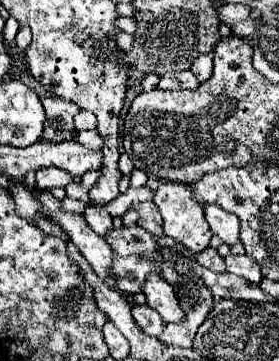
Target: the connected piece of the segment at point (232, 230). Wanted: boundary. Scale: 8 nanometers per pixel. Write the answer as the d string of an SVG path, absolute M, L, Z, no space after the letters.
M202 205L206 213L206 221L214 235L218 235L226 245L240 243L240 221L236 215L216 207L216 205Z

